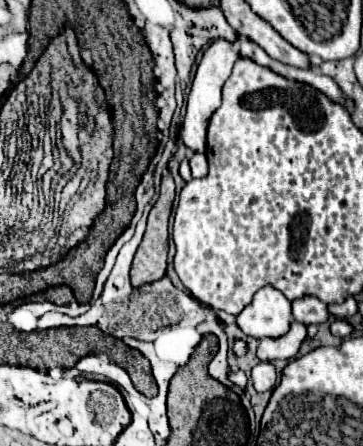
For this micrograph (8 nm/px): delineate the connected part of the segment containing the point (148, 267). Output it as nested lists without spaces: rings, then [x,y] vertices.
[[[164,170],[162,174],[162,182],[160,182],[160,196],[154,202],[150,214],[148,214],[148,226],[144,232],[144,238],[138,246],[138,252],[134,256],[132,262],[132,270],[130,270],[130,284],[132,288],[140,288],[146,284],[152,284],[156,280],[162,280],[166,276],[166,254],[168,254],[168,216],[172,210],[172,202],[174,202],[174,180],[170,176],[168,170]]]

